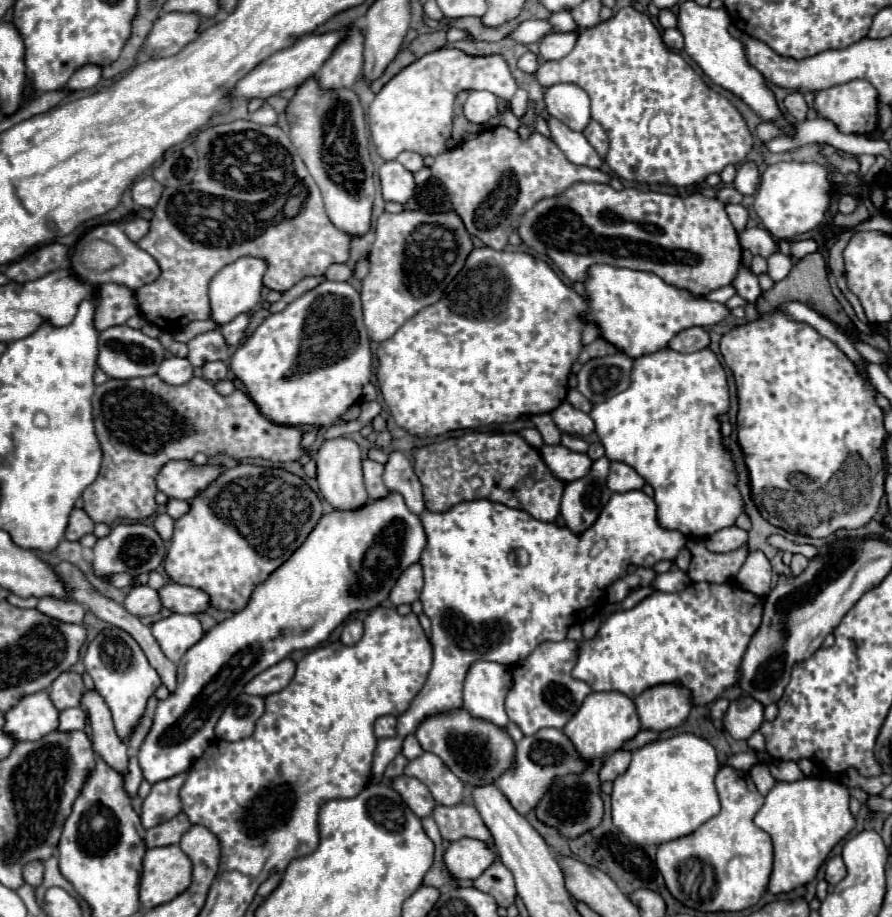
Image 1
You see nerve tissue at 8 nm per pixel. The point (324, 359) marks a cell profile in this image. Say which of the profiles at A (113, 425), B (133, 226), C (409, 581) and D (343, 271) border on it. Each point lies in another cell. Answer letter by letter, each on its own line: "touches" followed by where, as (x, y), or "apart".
A: touches (266, 415)
B: apart
C: apart
D: touches (338, 281)

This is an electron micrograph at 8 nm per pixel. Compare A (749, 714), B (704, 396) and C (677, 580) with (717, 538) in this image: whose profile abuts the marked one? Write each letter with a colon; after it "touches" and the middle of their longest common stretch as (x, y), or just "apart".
A: apart
B: touches (718, 530)
C: apart

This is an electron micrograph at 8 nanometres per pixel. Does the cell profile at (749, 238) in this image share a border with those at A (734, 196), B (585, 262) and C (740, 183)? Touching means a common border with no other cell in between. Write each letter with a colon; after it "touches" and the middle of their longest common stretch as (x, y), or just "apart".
A: apart
B: touches (739, 241)
C: apart

